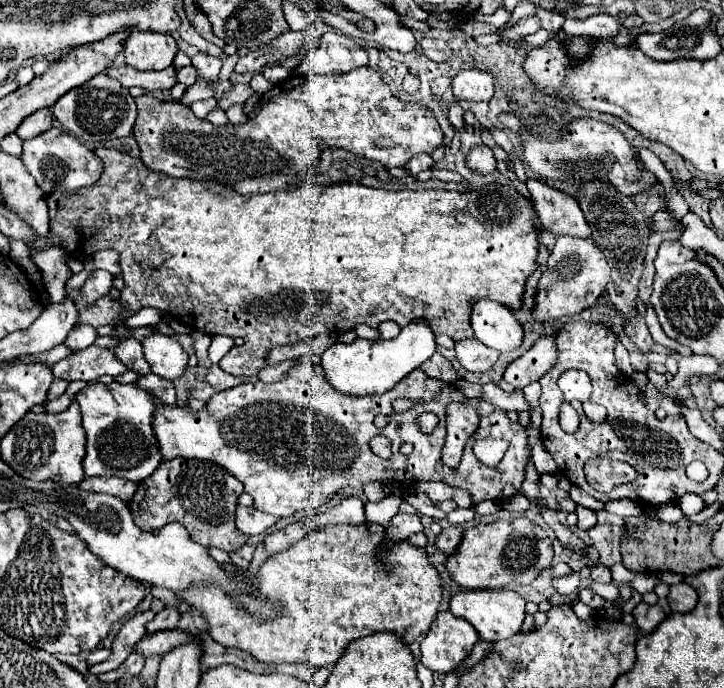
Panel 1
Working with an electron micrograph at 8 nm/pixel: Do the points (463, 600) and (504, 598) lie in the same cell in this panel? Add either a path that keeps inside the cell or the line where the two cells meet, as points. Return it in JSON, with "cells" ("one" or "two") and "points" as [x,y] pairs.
{"cells":"one","points":[[480,608]]}

